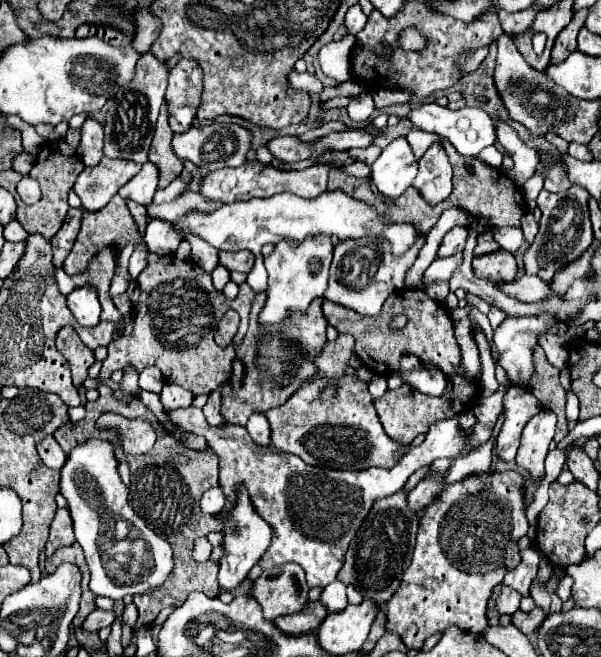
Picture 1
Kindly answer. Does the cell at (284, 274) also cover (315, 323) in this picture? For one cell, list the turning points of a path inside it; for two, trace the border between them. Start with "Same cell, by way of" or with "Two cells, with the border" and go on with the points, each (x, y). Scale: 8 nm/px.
Two cells, with the border (270, 325), (282, 324), (290, 320), (292, 311), (307, 313), (314, 299), (324, 297)

